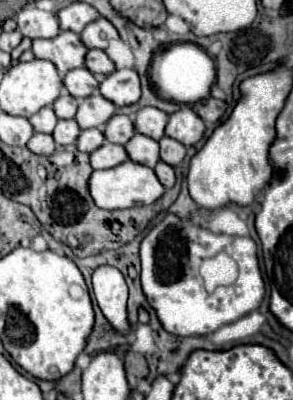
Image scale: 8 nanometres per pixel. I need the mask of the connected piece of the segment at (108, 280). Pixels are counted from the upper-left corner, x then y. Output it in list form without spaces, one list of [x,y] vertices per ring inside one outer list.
[[[101,265],[95,269],[91,285],[93,285],[95,301],[101,313],[105,315],[105,319],[109,321],[109,325],[117,333],[127,335],[131,331],[131,323],[127,319],[129,289],[127,289],[123,273],[117,267]]]

